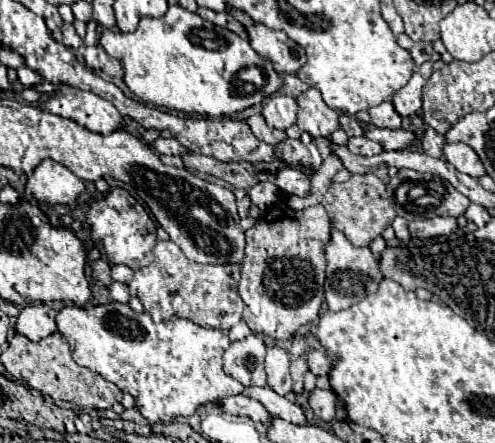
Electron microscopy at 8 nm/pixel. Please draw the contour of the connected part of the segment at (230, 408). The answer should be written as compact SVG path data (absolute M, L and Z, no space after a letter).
M233 395L233 397L219 399L219 405L221 405L221 409L225 413L231 413L231 415L247 415L253 421L267 423L271 419L271 415L263 409L263 405L259 405L259 401L249 399L245 395Z

